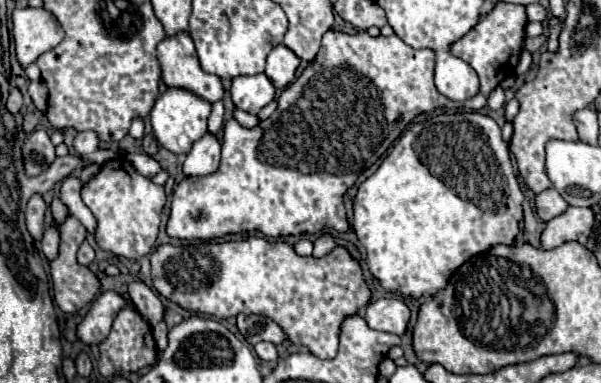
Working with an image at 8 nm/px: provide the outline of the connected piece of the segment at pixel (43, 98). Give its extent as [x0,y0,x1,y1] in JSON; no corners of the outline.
[28,81,48,113]

